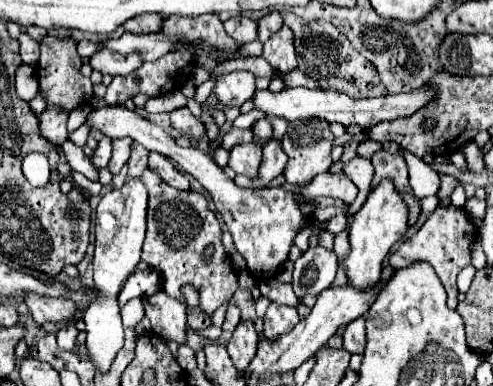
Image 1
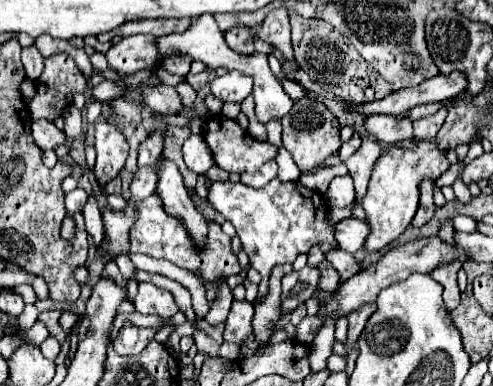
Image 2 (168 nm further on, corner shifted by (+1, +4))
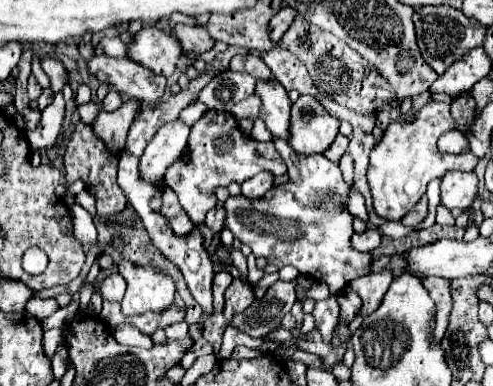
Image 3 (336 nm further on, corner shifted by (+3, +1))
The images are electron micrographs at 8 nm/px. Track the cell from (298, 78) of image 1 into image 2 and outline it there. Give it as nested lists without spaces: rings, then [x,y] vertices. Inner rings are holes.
[[[277,8],[273,12],[269,12],[269,16],[265,18],[265,22],[257,28],[257,36],[267,42],[273,44],[277,50],[283,52],[283,56],[295,64],[293,60],[293,48],[291,48],[291,28],[289,28],[289,14],[287,8]]]

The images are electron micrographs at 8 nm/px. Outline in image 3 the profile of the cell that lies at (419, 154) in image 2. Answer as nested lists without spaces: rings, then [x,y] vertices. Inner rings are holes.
[[[429,101],[411,119],[399,119],[387,127],[383,139],[371,151],[371,163],[367,171],[375,213],[387,221],[401,221],[425,195],[427,183],[435,177],[443,177],[449,171],[473,171],[477,157],[467,151],[461,155],[447,155],[437,149],[441,133],[453,129],[455,123],[447,103]]]

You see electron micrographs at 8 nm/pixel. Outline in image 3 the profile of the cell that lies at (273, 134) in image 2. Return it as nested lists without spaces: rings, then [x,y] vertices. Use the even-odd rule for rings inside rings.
[[[273,139],[279,155],[289,169],[289,183],[271,187],[263,197],[259,199],[247,199],[243,195],[237,197],[229,197],[225,201],[225,227],[231,229],[231,233],[243,243],[249,245],[251,251],[257,257],[263,257],[267,263],[277,265],[279,269],[285,265],[293,265],[299,269],[299,273],[303,275],[311,275],[317,281],[325,281],[331,289],[331,295],[339,293],[343,287],[349,285],[349,281],[367,275],[369,273],[369,263],[371,263],[371,255],[369,253],[359,253],[351,247],[349,239],[351,239],[351,221],[353,215],[345,211],[345,199],[349,193],[349,187],[345,185],[339,165],[329,161],[325,155],[297,155],[287,141],[283,139]],[[277,221],[285,221],[287,225],[291,225],[291,229],[295,231],[293,237],[277,237]]]

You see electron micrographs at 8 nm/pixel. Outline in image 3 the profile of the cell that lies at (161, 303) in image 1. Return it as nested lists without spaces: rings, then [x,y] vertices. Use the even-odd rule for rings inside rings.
[[[125,259],[119,263],[119,273],[127,281],[127,291],[121,301],[125,315],[165,311],[173,305],[175,285],[169,275],[155,273],[151,267],[131,265],[131,261]]]

